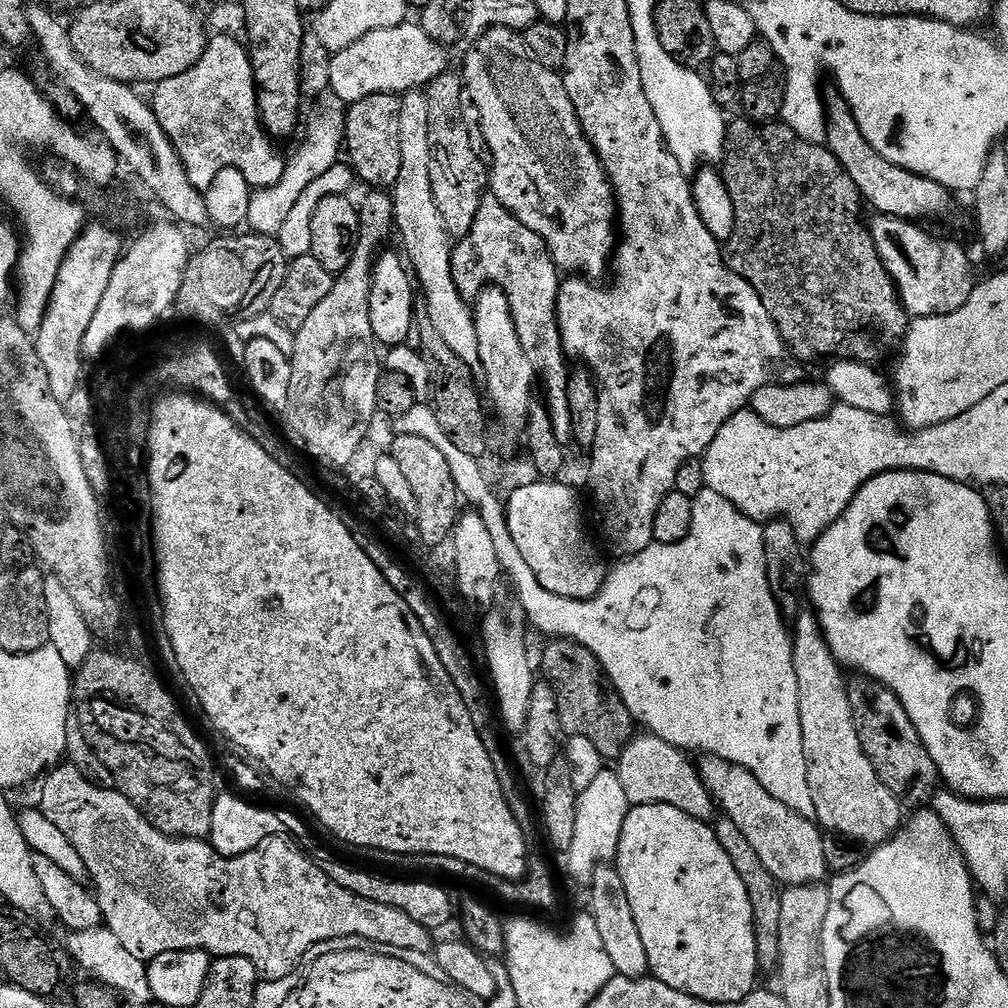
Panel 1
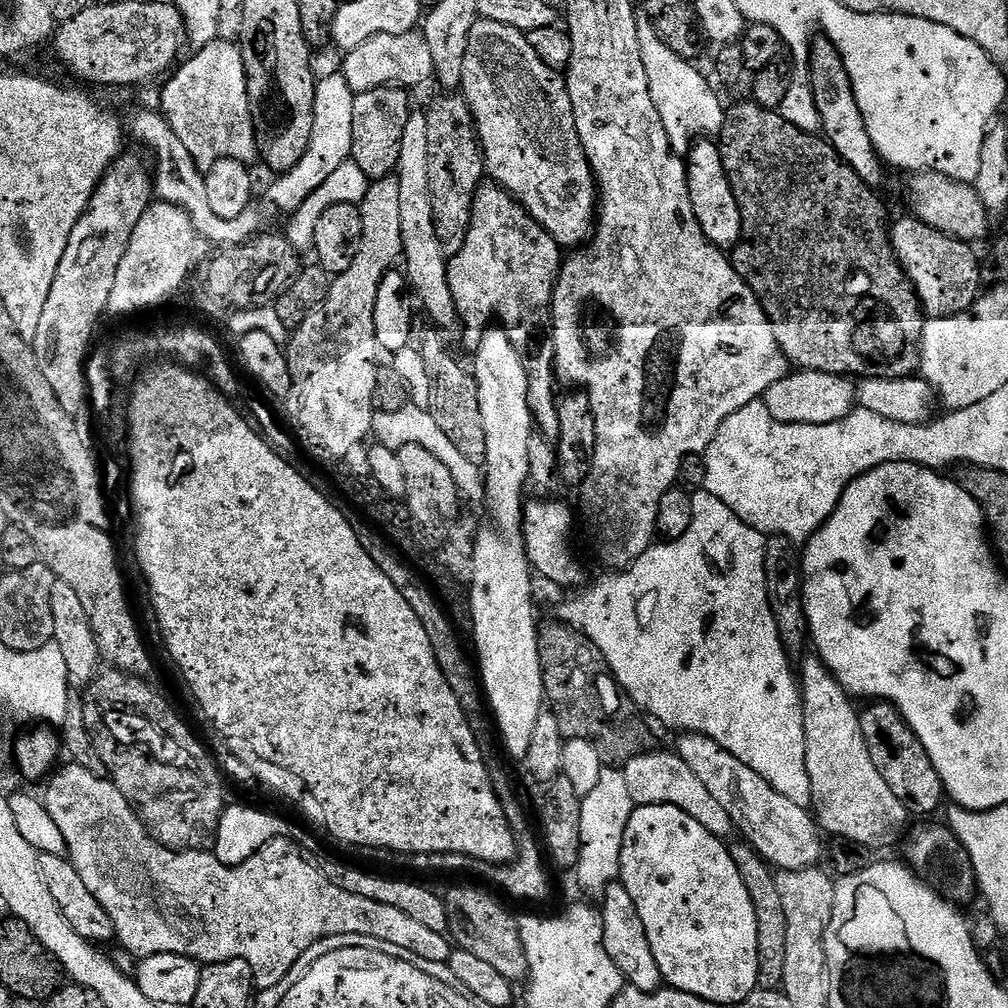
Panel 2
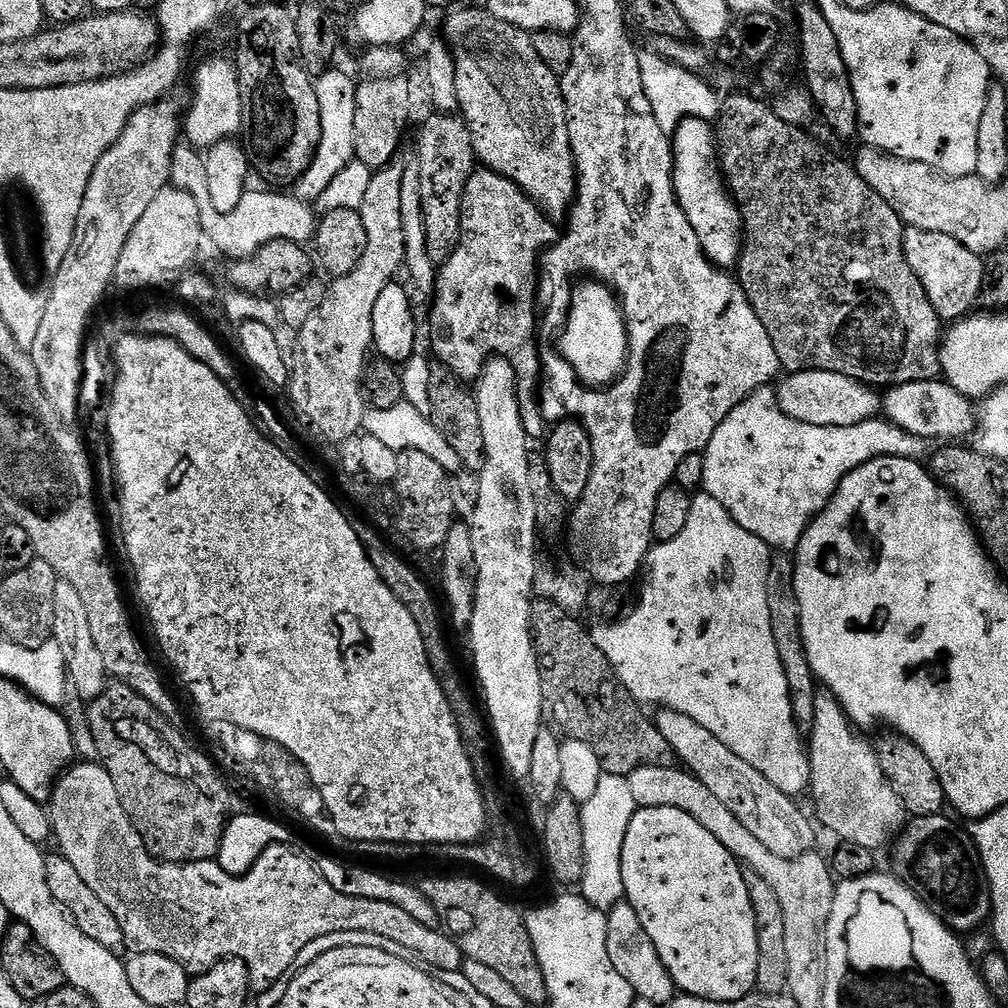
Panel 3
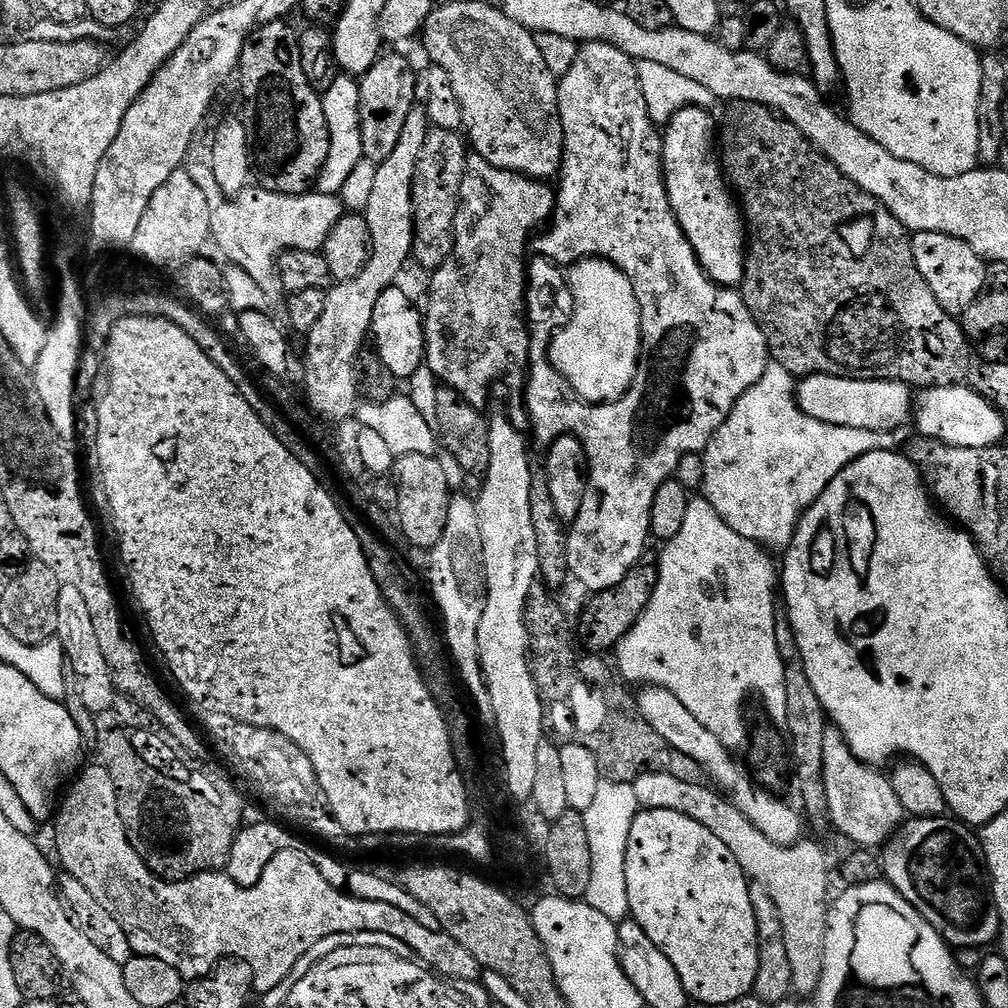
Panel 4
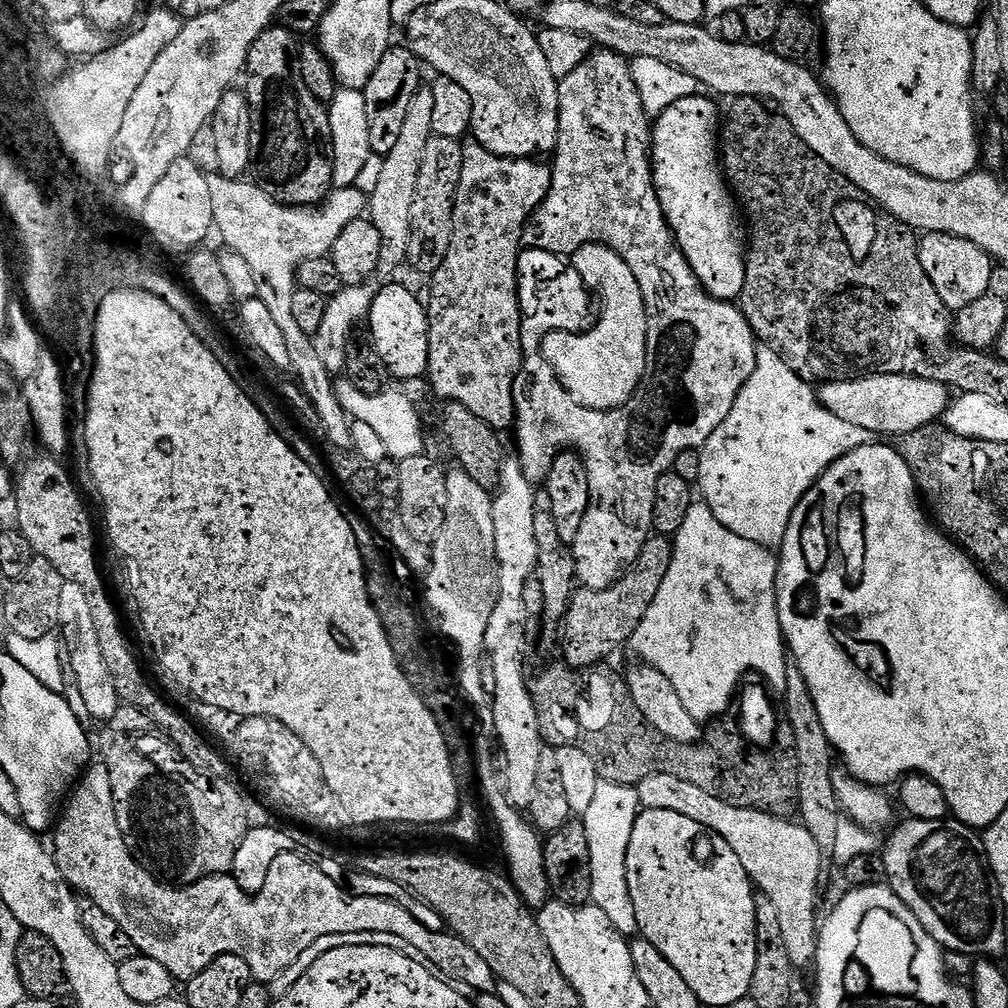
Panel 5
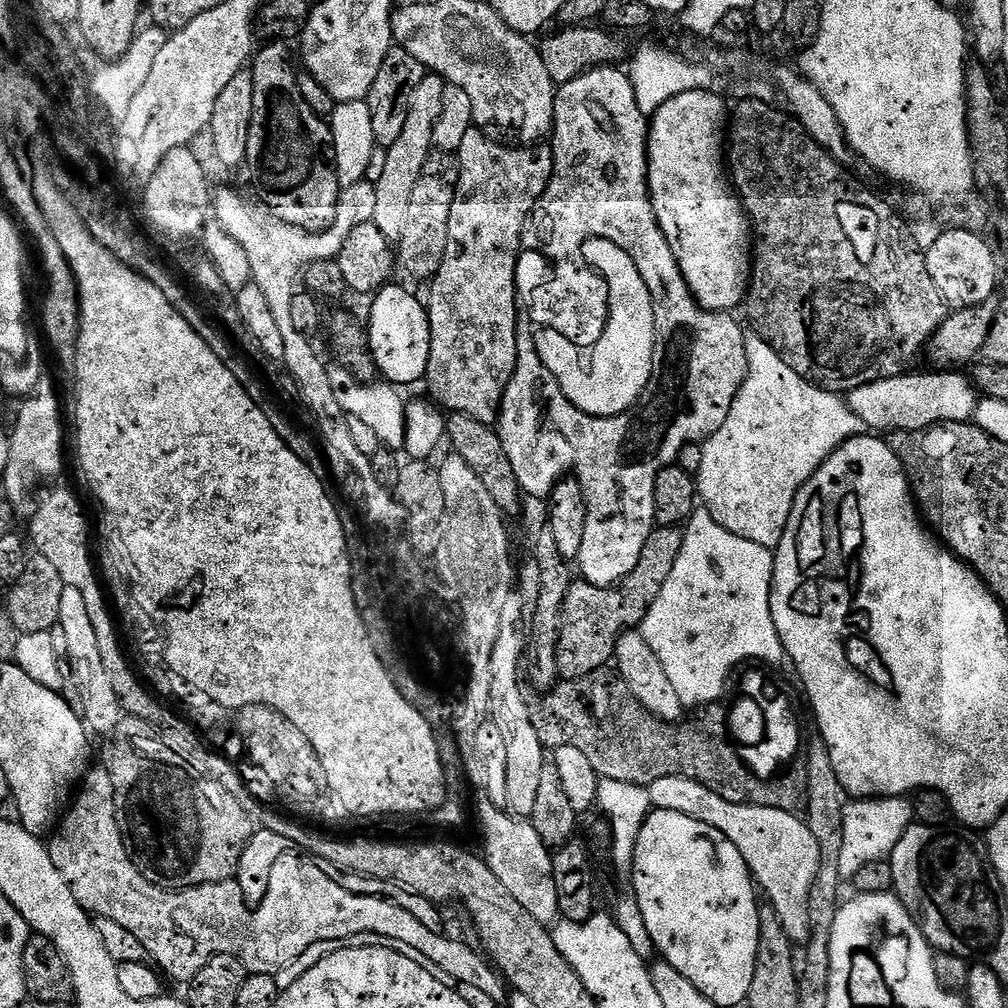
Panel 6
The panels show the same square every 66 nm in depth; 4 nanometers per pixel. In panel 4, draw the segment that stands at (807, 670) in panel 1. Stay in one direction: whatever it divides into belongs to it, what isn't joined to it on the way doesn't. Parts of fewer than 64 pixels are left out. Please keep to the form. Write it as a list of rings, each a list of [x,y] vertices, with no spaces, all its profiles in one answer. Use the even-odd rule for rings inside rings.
[[[834,726],[826,730],[822,753],[822,774],[826,786],[827,817],[853,845],[861,848],[879,849],[888,843],[904,824],[906,813],[894,786],[879,767],[864,764],[850,750],[846,738]]]

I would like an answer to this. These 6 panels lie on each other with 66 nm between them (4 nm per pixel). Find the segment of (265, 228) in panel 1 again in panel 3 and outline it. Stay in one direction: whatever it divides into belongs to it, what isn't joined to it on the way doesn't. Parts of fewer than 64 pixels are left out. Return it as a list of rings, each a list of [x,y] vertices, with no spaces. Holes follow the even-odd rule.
[[[329,70],[315,77],[318,94],[318,110],[322,114],[322,138],[316,145],[316,153],[302,178],[295,181],[294,195],[299,200],[316,202],[330,182],[334,181],[348,163],[356,159],[356,139],[354,138],[354,110],[356,109],[355,79],[351,80],[344,72]]]

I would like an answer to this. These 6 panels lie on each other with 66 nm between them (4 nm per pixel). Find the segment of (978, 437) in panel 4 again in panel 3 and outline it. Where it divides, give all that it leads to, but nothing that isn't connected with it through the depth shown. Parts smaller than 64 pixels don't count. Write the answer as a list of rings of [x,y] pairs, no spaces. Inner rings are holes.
[[[943,379],[923,380],[898,384],[887,389],[882,396],[882,412],[893,424],[897,424],[904,432],[919,436],[926,442],[938,440],[940,442],[956,442],[959,436],[968,437],[973,433],[978,419],[974,411],[973,401],[958,394]]]

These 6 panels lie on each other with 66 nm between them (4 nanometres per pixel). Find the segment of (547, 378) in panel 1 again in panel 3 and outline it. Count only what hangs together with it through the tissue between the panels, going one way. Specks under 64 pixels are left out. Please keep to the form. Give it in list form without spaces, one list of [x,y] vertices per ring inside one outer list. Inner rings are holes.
[[[480,166],[477,167],[476,171],[470,174],[470,178],[466,182],[466,190],[462,194],[462,226],[460,227],[460,241],[458,242],[458,246],[454,250],[454,254],[450,254],[450,258],[445,264],[439,265],[437,274],[436,274],[436,290],[434,295],[431,297],[430,303],[432,303],[432,352],[431,355],[435,357],[439,363],[444,364],[446,367],[456,375],[460,381],[462,382],[475,382],[479,380],[480,375],[482,374],[482,370],[484,369],[484,365],[488,363],[489,360],[493,358],[499,358],[502,360],[508,360],[510,362],[510,366],[514,366],[514,370],[516,371],[516,385],[518,386],[518,398],[520,399],[520,413],[522,414],[522,426],[526,430],[526,434],[528,435],[529,441],[536,442],[536,440],[543,441],[545,437],[547,437],[550,431],[550,425],[548,419],[544,417],[542,414],[542,406],[540,405],[540,382],[542,379],[542,369],[540,366],[540,350],[538,347],[538,335],[536,336],[536,320],[538,324],[538,312],[536,316],[536,268],[538,272],[538,265],[541,263],[542,260],[542,253],[551,248],[553,244],[556,243],[558,239],[558,231],[556,232],[556,228],[551,219],[545,216],[544,212],[536,205],[536,201],[532,200],[528,195],[525,194],[521,188],[514,182],[510,182],[510,178],[506,178],[502,174],[498,174],[494,170],[490,170],[489,168]]]

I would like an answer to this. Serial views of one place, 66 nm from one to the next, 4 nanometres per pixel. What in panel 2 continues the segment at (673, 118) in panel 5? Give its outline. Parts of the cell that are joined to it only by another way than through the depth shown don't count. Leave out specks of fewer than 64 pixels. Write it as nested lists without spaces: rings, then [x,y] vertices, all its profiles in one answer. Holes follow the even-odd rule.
[[[708,138],[697,139],[686,153],[686,167],[690,206],[694,206],[694,218],[698,218],[702,234],[706,234],[706,238],[710,238],[710,242],[719,248],[725,250],[735,248],[740,240],[742,214],[738,210],[738,202],[734,202],[734,190],[730,190],[730,182],[726,178],[719,143]]]

